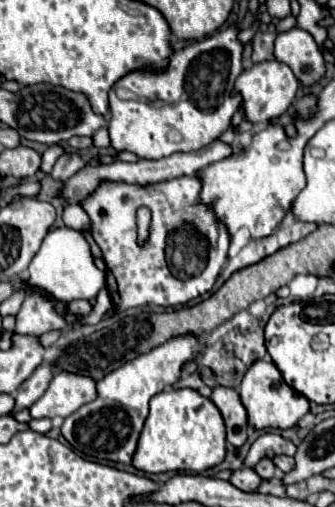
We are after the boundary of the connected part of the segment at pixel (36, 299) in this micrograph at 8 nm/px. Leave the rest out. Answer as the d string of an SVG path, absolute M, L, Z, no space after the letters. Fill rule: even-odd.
M34 291L28 293L18 315L16 331L26 335L42 335L52 329L66 329L70 323L56 311L56 301Z

